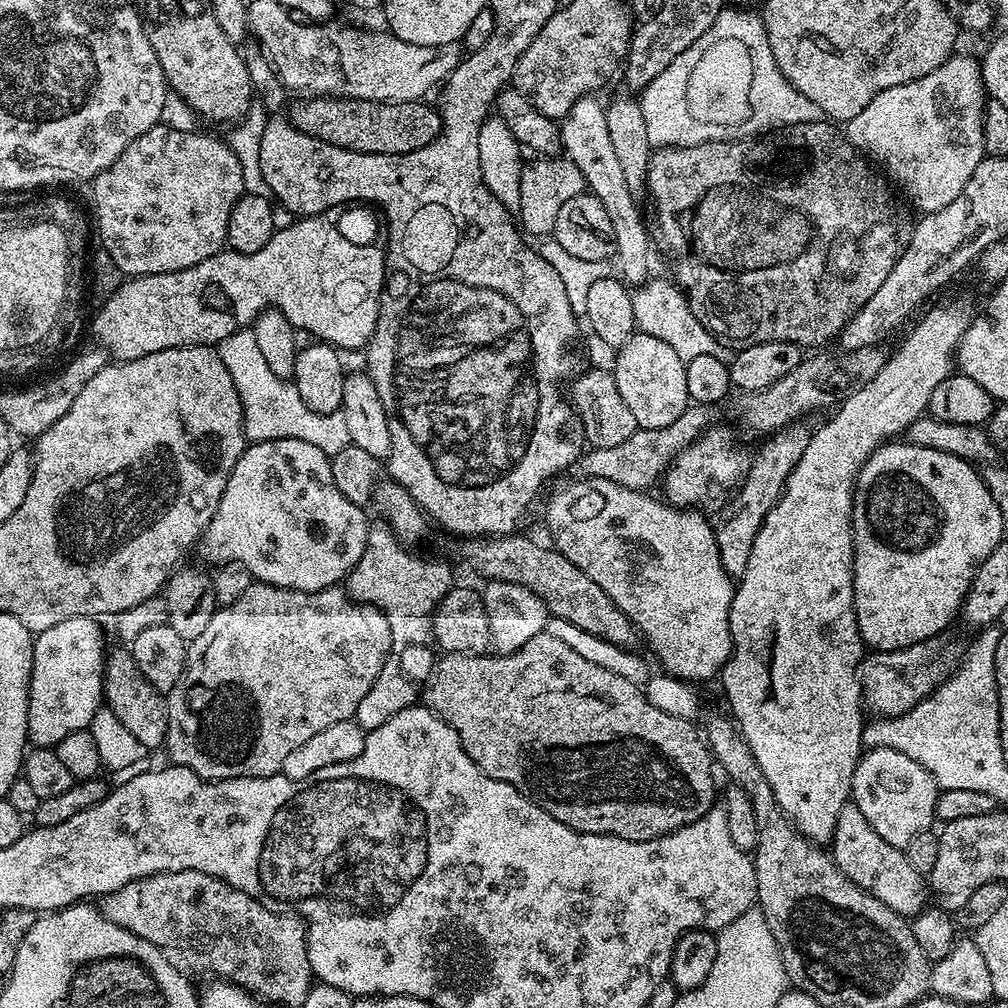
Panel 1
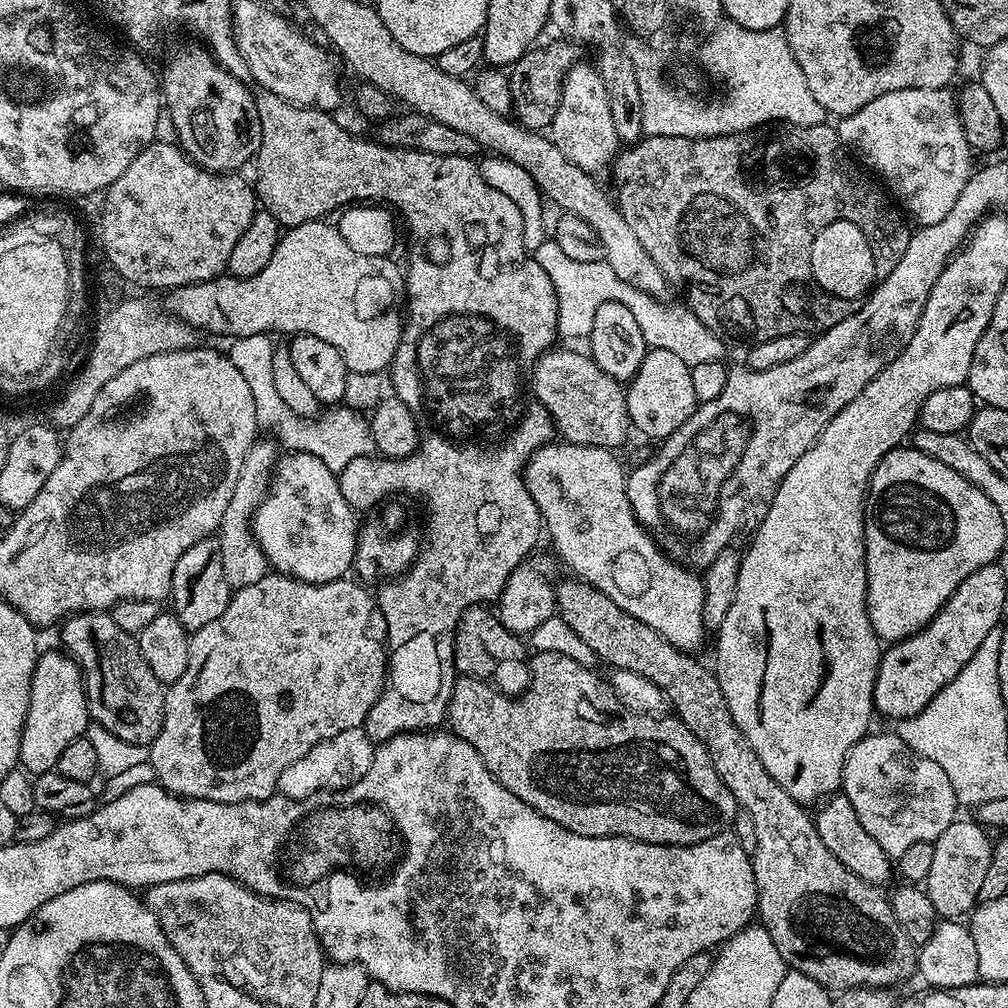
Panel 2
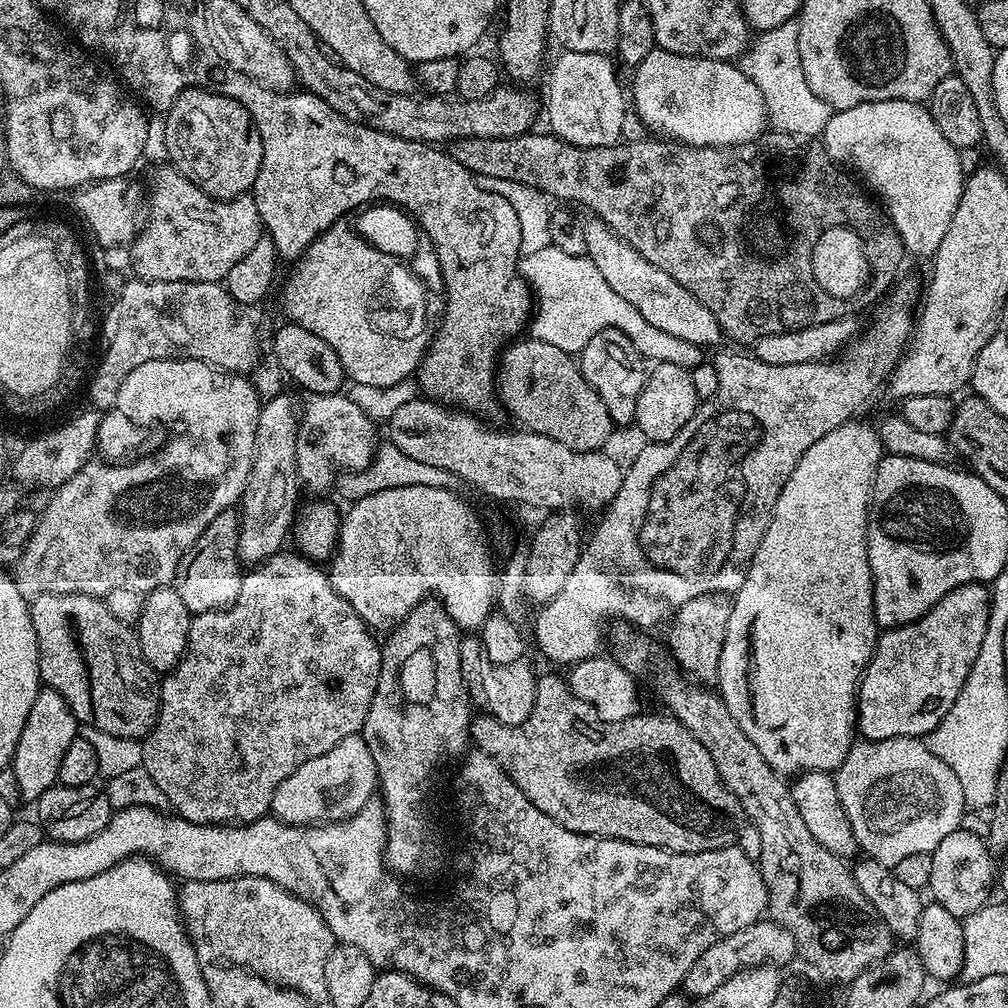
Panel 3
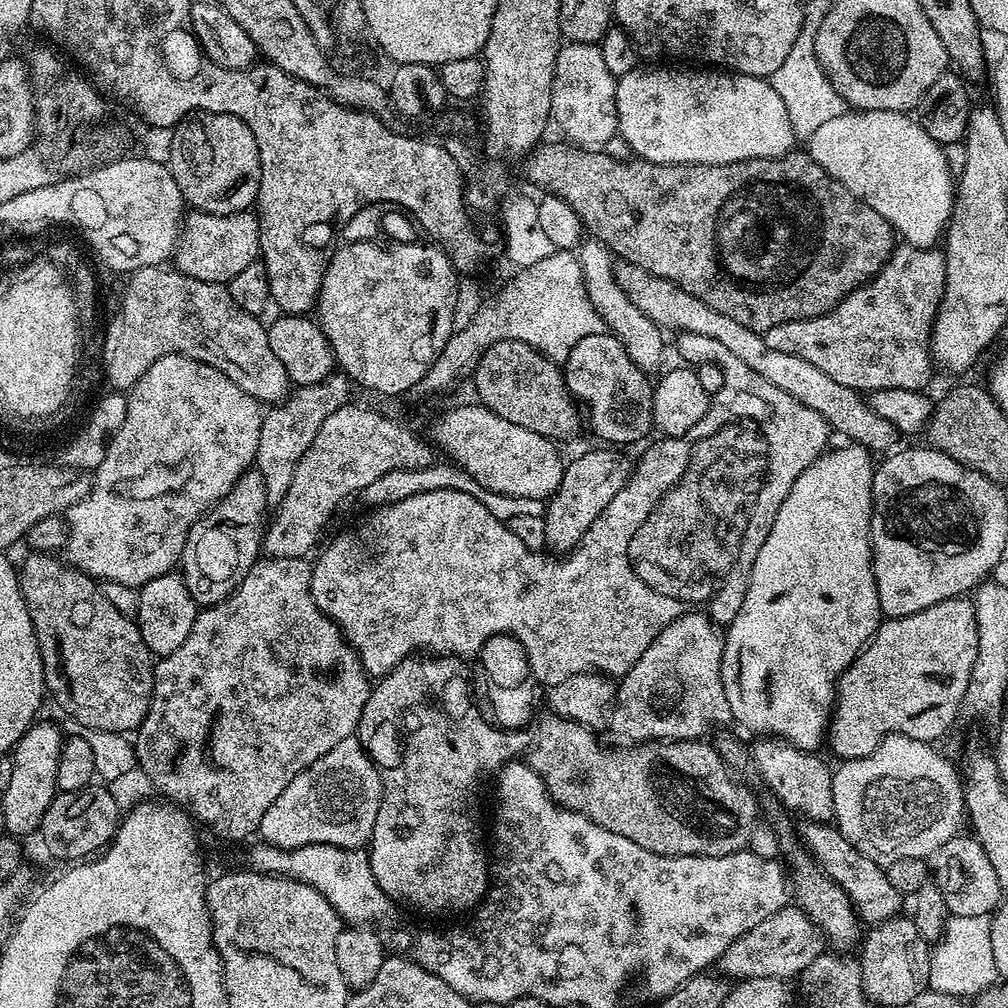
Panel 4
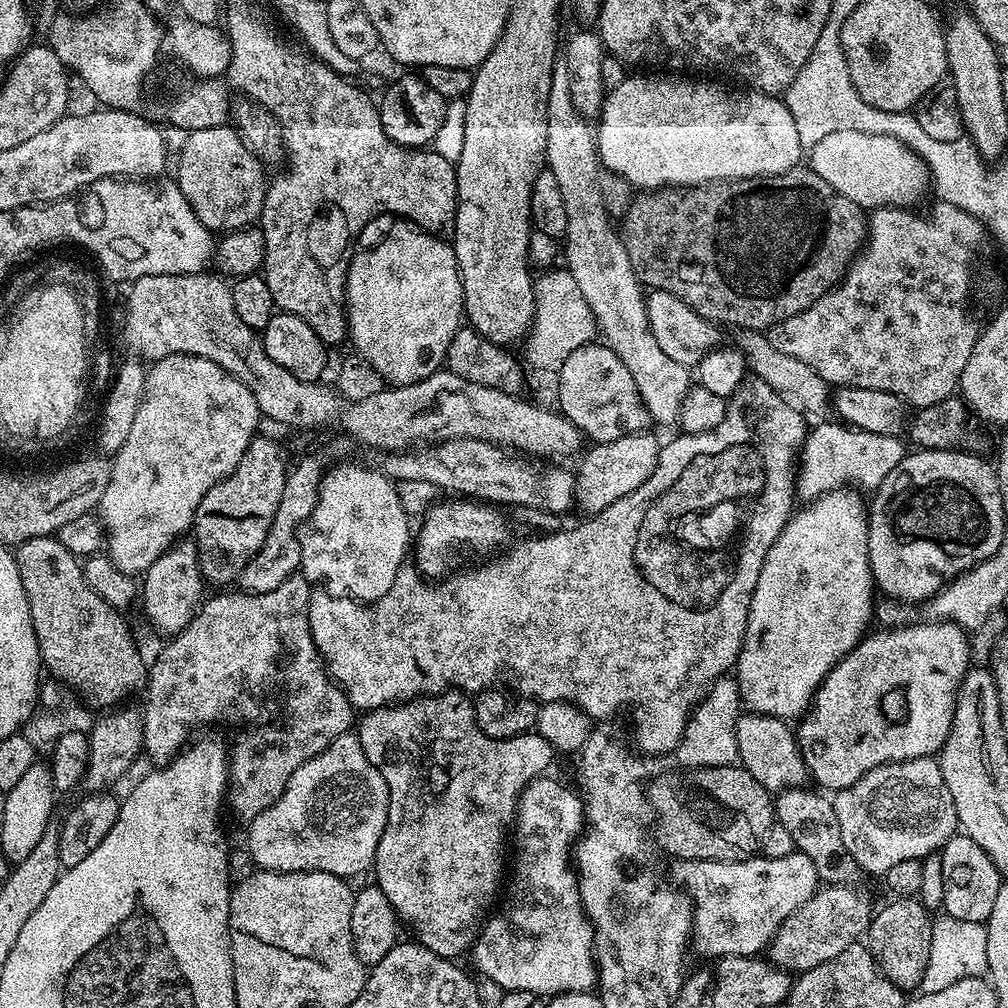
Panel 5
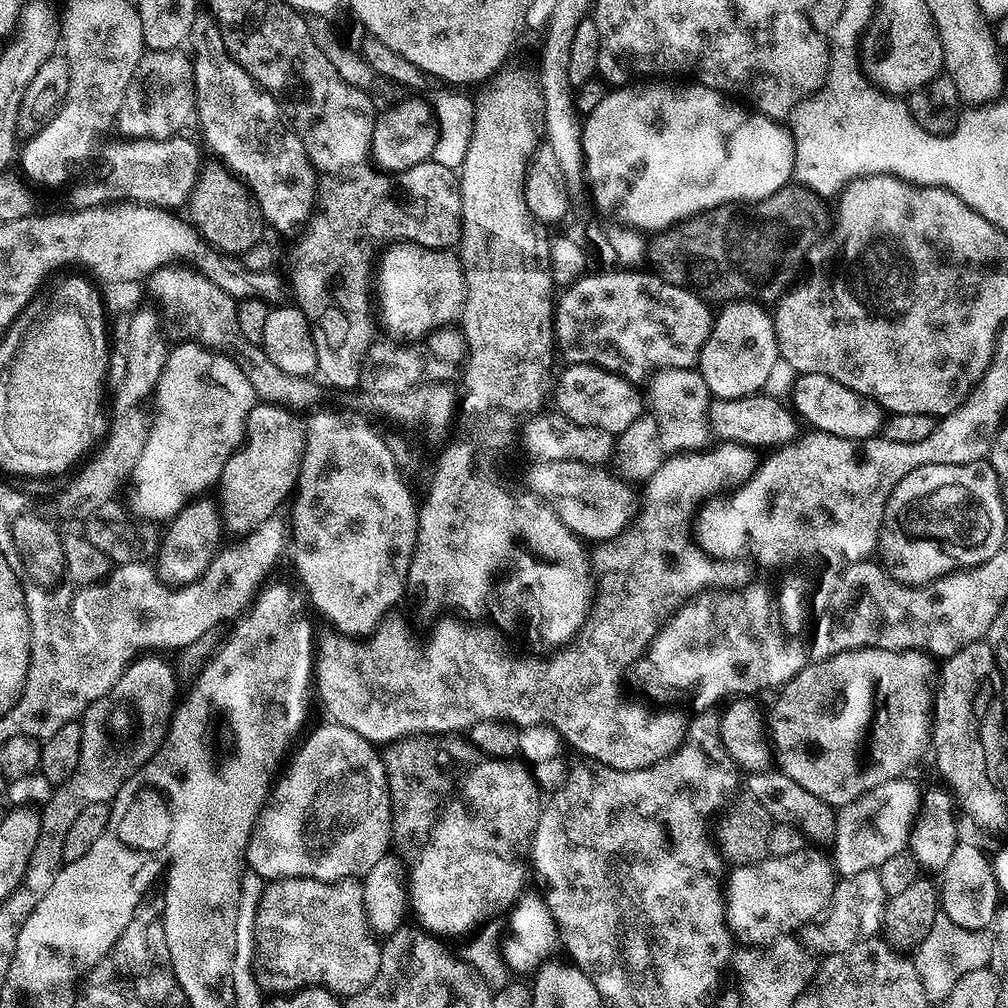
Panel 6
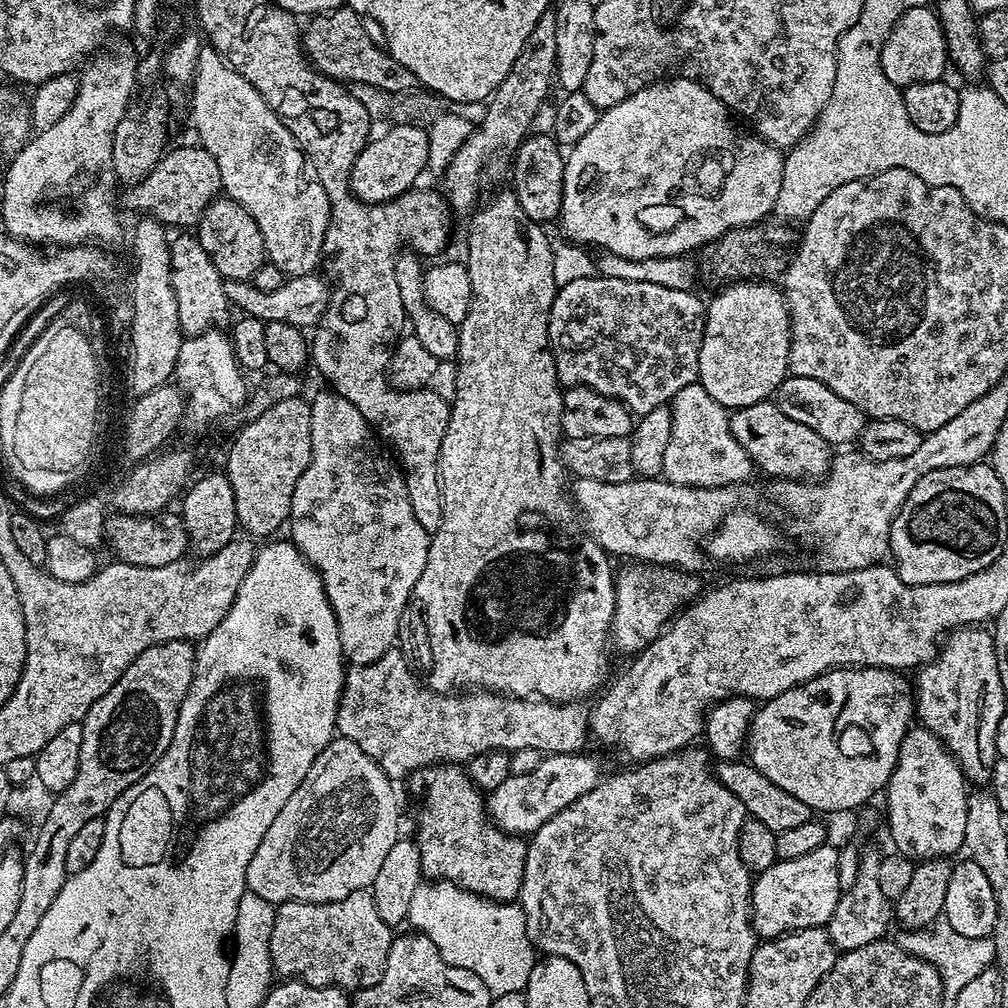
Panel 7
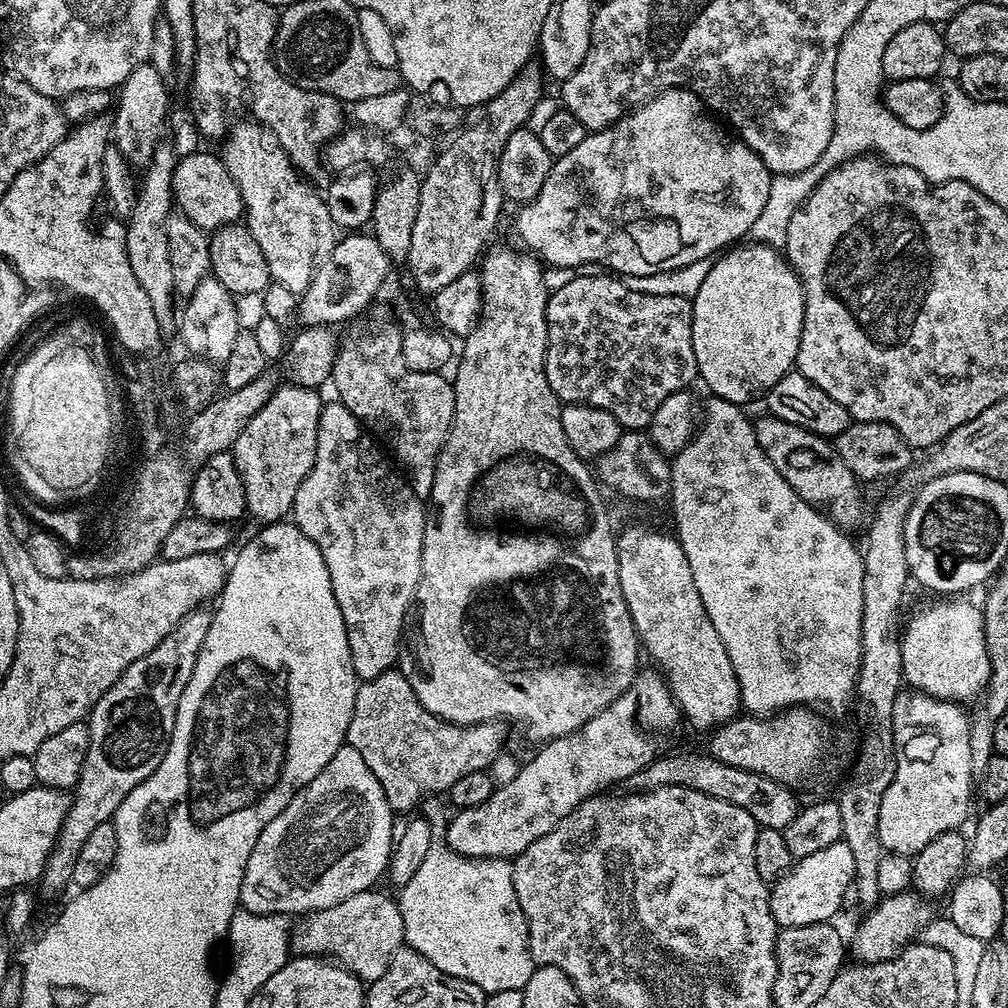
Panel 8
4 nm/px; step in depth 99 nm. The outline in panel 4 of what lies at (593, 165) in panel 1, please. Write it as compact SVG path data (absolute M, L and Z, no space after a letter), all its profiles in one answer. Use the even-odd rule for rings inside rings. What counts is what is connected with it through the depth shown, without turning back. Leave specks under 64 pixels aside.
M565 43L554 62L551 119L577 146L608 146L618 136L620 123L616 113L616 81L602 58L599 43Z

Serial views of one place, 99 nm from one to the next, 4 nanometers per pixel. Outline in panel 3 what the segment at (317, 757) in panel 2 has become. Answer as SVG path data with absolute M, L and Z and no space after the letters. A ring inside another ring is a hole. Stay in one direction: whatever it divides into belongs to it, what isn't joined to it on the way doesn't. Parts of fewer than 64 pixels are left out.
M363 735L347 736L334 746L334 750L310 758L310 762L298 766L294 774L280 783L272 799L271 815L285 824L301 826L348 820L373 799L377 788L376 763L370 754L370 746L366 746Z

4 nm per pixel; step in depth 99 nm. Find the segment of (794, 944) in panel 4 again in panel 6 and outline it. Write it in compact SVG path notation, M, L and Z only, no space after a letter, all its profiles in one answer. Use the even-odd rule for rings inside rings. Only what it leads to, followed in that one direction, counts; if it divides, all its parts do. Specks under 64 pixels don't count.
M876 871L837 879L830 907L815 922L803 925L799 929L798 939L809 952L821 957L850 950L850 946L875 937L881 931L884 905L888 903L888 898L882 890L882 882L878 882Z

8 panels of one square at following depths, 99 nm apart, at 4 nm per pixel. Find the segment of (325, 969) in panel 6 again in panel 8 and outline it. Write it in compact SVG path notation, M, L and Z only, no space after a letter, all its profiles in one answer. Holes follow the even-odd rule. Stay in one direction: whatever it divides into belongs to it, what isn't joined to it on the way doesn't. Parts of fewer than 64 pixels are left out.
M369 890L359 892L346 902L342 902L333 908L318 910L317 912L307 913L300 925L293 927L290 932L290 944L297 953L306 956L319 956L331 958L346 971L352 972L362 982L371 982L382 978L394 958L394 954L404 944L404 927L402 926L402 914L400 913L399 903L392 900L384 892Z

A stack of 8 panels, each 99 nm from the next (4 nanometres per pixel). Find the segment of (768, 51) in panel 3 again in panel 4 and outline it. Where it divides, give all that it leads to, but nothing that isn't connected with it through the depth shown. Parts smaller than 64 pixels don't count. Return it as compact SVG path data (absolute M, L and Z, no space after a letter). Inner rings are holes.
M814 14L805 15L804 28L798 34L796 45L786 54L786 59L778 70L770 78L774 90L778 90L778 98L786 102L786 114L790 114L790 126L797 138L806 138L830 122L830 118L838 118L846 110L842 94L834 90L828 75L824 73L824 67L816 57L816 27L820 25L820 16Z

